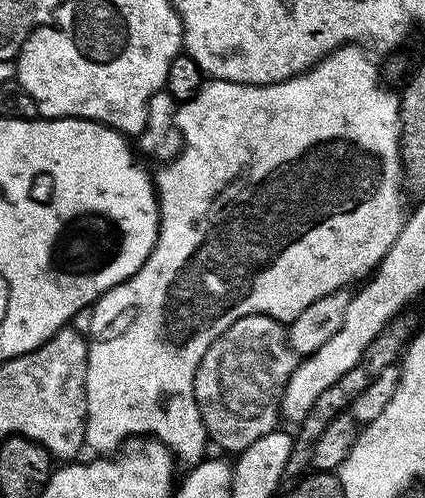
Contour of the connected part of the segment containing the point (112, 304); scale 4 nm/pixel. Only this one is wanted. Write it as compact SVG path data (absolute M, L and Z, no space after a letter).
M358 46L353 51L342 51L338 57L327 59L324 67L318 67L317 73L311 75L303 75L302 81L296 83L285 83L278 89L233 89L231 83L215 83L214 86L203 86L197 93L197 97L193 97L187 103L179 103L179 112L175 115L174 130L180 131L183 134L183 152L180 153L179 159L175 159L163 172L158 176L154 176L153 182L157 188L157 198L159 200L159 236L153 245L153 249L149 253L149 257L145 261L145 265L141 265L141 269L137 269L137 273L133 277L126 279L121 285L117 285L113 289L109 289L104 295L97 300L93 305L91 315L91 331L89 330L89 342L87 345L87 430L85 432L85 443L88 448L92 447L92 452L95 453L115 453L129 439L136 437L150 437L152 439L160 439L168 449L173 452L176 460L187 462L187 465L194 465L204 458L203 450L209 447L207 430L201 421L201 413L197 409L197 401L193 393L193 381L197 377L197 365L201 365L201 357L205 357L205 349L209 349L209 345L213 345L213 341L217 341L217 337L221 337L221 333L225 333L225 329L229 329L229 325L233 325L233 321L237 321L246 315L261 315L270 313L280 323L290 324L292 319L297 317L297 313L301 313L301 309L309 309L309 305L313 305L313 301L317 301L326 295L332 295L335 291L342 291L354 279L362 280L364 277L370 276L374 272L378 263L385 257L385 253L389 253L389 249L393 245L393 241L397 241L397 237L401 233L405 222L405 210L403 211L403 191L405 192L405 168L401 161L401 153L399 152L399 98L400 96L389 88L382 87L379 84L379 71L377 63L368 58L360 56L362 46Z

